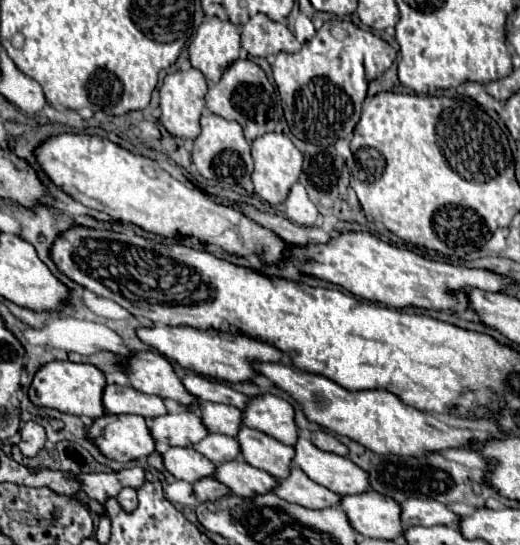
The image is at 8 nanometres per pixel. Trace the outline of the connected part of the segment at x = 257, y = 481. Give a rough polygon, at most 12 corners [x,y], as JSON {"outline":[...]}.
{"outline":[[239,460],[219,464],[213,478],[233,494],[271,492],[275,478]]}

